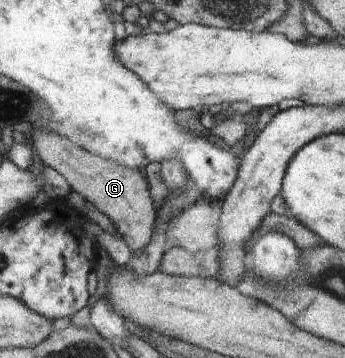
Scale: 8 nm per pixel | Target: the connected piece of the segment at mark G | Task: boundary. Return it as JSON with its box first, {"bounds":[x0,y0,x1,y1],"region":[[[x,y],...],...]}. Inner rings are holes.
{"bounds":[31,130,158,254],"region":[[[34,130],[32,136],[31,145],[37,150],[42,163],[55,169],[65,178],[72,191],[79,193],[85,201],[109,218],[131,254],[143,250],[151,242],[157,230],[158,211],[153,206],[145,173],[111,160],[103,160],[101,156],[75,146],[69,138],[53,132]]]}

